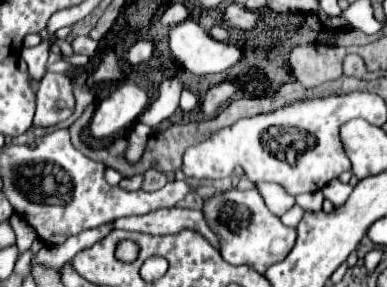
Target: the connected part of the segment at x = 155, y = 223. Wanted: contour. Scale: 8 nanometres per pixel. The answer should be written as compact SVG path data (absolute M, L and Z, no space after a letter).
M164 207L158 211L150 211L146 215L122 217L122 219L116 219L114 229L140 231L140 233L150 233L150 235L172 235L182 229L194 229L219 250L218 240L204 221L202 211L194 211L194 209Z

